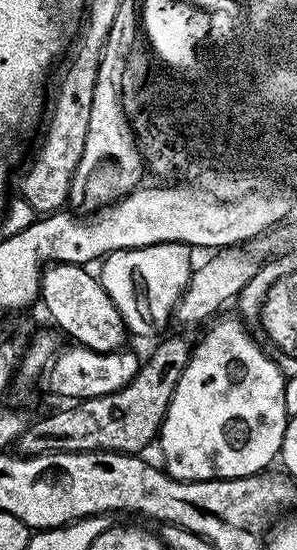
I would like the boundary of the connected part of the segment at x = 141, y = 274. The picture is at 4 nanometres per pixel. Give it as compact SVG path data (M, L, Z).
M168 243L119 249L103 257L98 270L100 284L106 294L110 294L114 306L118 306L118 314L122 314L124 326L133 337L152 336L155 332L165 331L163 328L167 326L168 319L173 319L175 306L192 277L194 263L191 254L187 244Z

